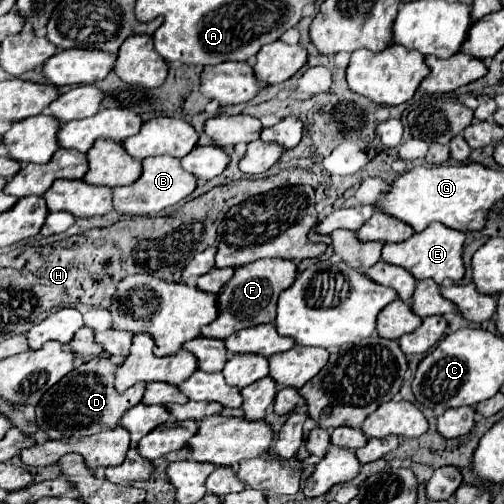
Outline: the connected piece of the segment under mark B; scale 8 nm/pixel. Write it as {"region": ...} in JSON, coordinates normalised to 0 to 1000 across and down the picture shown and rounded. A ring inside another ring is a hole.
{"region":[[[294,312],[282,319],[282,347],[250,371],[226,371],[226,415],[238,427],[310,427],[329,411],[349,407],[389,375],[389,351],[369,343],[345,312]]]}

